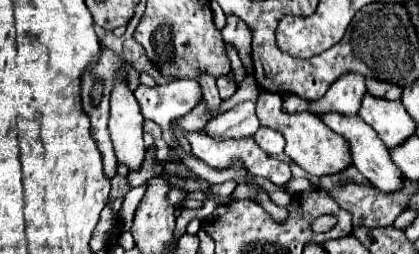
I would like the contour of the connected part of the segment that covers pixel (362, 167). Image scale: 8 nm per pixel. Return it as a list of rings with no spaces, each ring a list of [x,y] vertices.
[[[327,113],[321,119],[327,127],[331,127],[335,133],[339,133],[349,143],[353,165],[363,173],[363,177],[371,185],[375,185],[377,189],[381,189],[385,193],[393,193],[403,187],[403,173],[389,159],[389,149],[385,149],[385,143],[377,137],[377,133],[373,131],[371,125],[365,125],[365,121],[361,121],[361,117],[341,117],[341,113]]]

